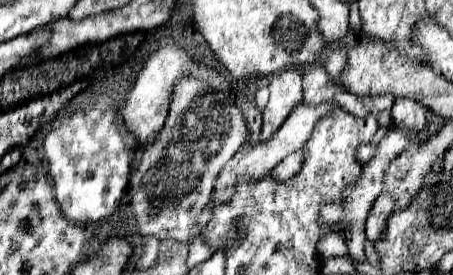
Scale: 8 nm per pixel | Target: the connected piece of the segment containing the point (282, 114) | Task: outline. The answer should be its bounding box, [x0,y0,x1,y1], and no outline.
[261,70,303,140]

